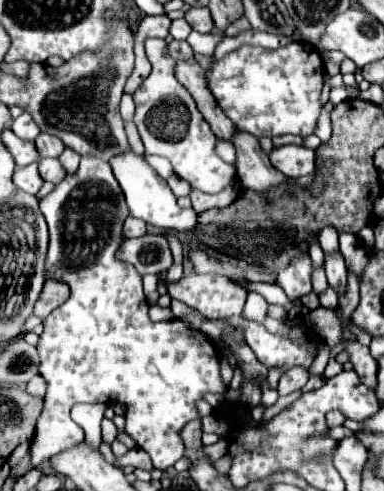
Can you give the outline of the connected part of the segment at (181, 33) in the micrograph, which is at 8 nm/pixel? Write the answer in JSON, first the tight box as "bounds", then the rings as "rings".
{"bounds":[170,19,192,39],"rings":[[[176,19],[170,25],[170,35],[174,39],[186,39],[190,35],[190,31],[192,31],[192,27],[186,23],[186,19]]]}

